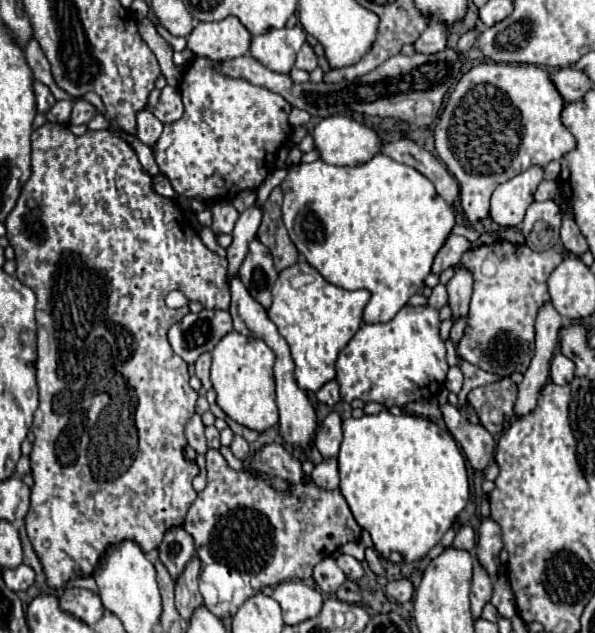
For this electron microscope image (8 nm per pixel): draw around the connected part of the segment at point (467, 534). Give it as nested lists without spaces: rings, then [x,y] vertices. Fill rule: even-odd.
[[[462,527],[462,529],[456,533],[456,539],[454,539],[454,543],[452,543],[452,547],[464,549],[464,551],[470,551],[474,545],[476,545],[476,535],[474,535],[472,527]]]

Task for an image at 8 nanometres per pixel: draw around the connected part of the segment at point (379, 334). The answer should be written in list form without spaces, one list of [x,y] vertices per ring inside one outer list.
[[[404,305],[394,319],[388,323],[364,323],[356,335],[348,341],[348,345],[340,351],[338,361],[336,361],[336,381],[340,385],[340,395],[346,403],[352,403],[354,399],[362,401],[376,401],[386,407],[404,407],[410,401],[420,401],[420,399],[430,399],[434,397],[448,373],[448,363],[446,363],[446,347],[438,335],[440,319],[438,311],[430,305],[424,307],[410,307]]]

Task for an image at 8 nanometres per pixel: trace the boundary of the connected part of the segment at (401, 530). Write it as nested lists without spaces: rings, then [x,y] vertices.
[[[380,411],[378,415],[364,415],[360,419],[342,421],[344,441],[338,453],[340,493],[344,495],[356,523],[372,537],[374,549],[390,563],[414,563],[424,557],[442,535],[450,529],[452,521],[466,507],[468,501],[468,473],[466,461],[454,437],[440,429],[430,419],[418,415],[392,415]]]

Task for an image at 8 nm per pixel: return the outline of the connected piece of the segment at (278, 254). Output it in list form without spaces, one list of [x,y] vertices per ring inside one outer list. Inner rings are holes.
[[[274,187],[268,201],[262,205],[262,223],[256,233],[258,241],[262,241],[262,245],[266,245],[270,249],[270,253],[274,257],[274,267],[278,271],[282,271],[298,261],[298,249],[294,247],[294,243],[290,241],[290,237],[286,233],[286,227],[282,223],[280,205],[282,205],[282,189]]]

